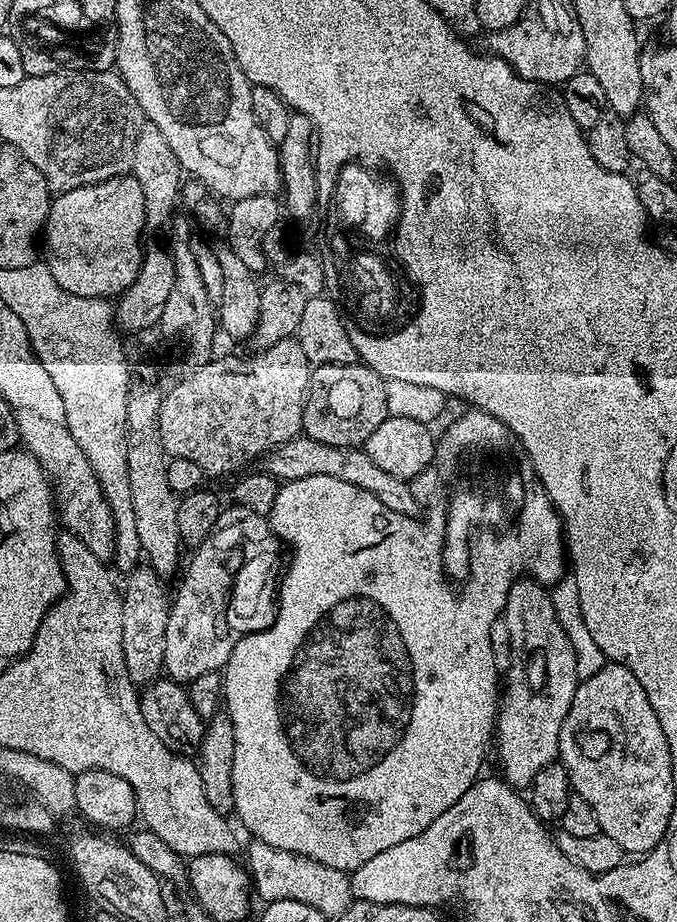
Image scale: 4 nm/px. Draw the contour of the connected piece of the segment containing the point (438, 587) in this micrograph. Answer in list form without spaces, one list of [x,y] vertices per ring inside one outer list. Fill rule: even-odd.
[[[322,476],[298,478],[297,480],[289,480],[279,485],[276,497],[274,498],[272,513],[266,519],[270,525],[271,535],[277,541],[282,542],[282,540],[285,540],[292,547],[290,555],[296,560],[296,568],[286,568],[286,571],[283,573],[282,583],[278,588],[276,620],[268,629],[248,635],[241,635],[233,643],[228,665],[222,669],[222,679],[224,682],[222,700],[226,705],[229,718],[234,722],[234,816],[237,816],[244,823],[245,830],[252,835],[252,838],[255,838],[259,843],[266,846],[274,846],[278,850],[293,852],[299,856],[310,858],[314,862],[322,862],[326,866],[334,866],[334,870],[342,870],[351,874],[356,871],[358,866],[362,866],[362,862],[370,862],[370,858],[375,858],[378,854],[382,854],[382,850],[390,850],[390,846],[398,846],[398,842],[406,842],[406,838],[414,838],[418,834],[422,834],[422,830],[426,830],[426,826],[430,826],[430,822],[434,822],[434,818],[446,814],[446,810],[450,810],[450,806],[454,806],[454,802],[458,802],[458,798],[462,798],[462,794],[466,794],[466,790],[470,790],[470,786],[476,783],[481,775],[480,767],[484,764],[484,755],[487,752],[489,755],[490,745],[494,740],[498,701],[502,696],[502,680],[501,677],[500,680],[496,677],[498,669],[494,662],[494,650],[490,650],[490,626],[494,626],[494,622],[501,619],[504,607],[506,606],[506,598],[510,594],[510,586],[515,580],[525,576],[535,580],[538,584],[551,586],[564,579],[566,575],[566,541],[564,539],[564,525],[560,522],[560,513],[557,512],[556,507],[552,505],[550,498],[543,490],[535,491],[525,491],[522,497],[522,507],[524,506],[524,509],[521,510],[520,517],[516,520],[516,529],[513,532],[504,532],[501,536],[488,536],[485,540],[478,542],[476,540],[471,545],[470,555],[466,561],[468,581],[465,582],[464,589],[461,592],[455,592],[444,581],[444,560],[446,562],[446,556],[442,551],[442,532],[439,527],[438,529],[431,528],[430,525],[423,524],[423,519],[407,516],[406,514],[398,514],[394,510],[382,506],[382,502],[378,502],[378,498],[374,498],[374,494],[370,494],[366,490],[358,490],[358,486],[351,485],[349,482],[340,482],[338,478]]]

